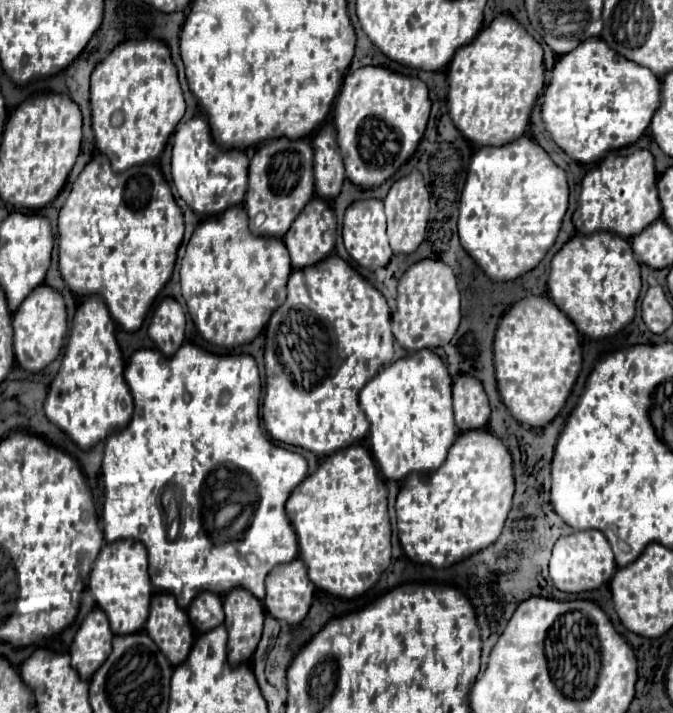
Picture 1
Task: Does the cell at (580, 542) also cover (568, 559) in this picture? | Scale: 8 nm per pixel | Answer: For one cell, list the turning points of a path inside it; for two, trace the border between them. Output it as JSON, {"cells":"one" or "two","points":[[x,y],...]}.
{"cells":"one","points":[[569,559]]}

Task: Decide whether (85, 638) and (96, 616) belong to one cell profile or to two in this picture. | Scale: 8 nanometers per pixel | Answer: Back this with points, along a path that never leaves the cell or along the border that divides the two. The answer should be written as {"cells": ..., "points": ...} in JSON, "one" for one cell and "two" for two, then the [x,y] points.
{"cells":"one","points":[[90,621]]}

